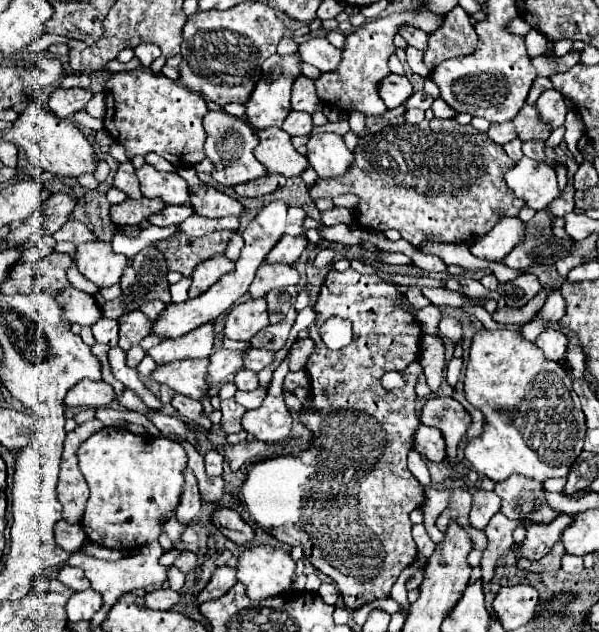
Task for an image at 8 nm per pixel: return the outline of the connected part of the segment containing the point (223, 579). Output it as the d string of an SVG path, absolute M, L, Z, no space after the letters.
M221 566L213 572L211 580L207 582L207 586L197 594L197 600L195 604L203 604L207 600L215 600L215 598L221 598L233 584L237 582L235 578L235 568L229 568L229 566Z

